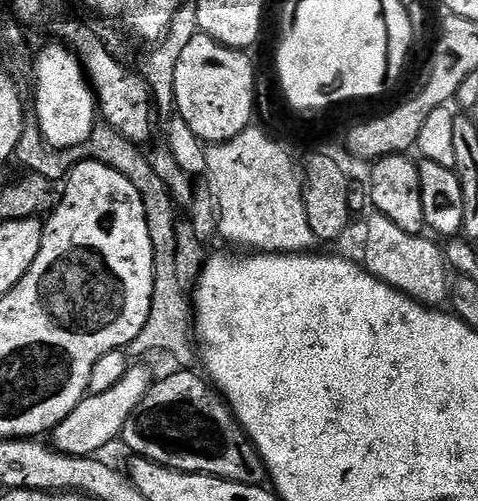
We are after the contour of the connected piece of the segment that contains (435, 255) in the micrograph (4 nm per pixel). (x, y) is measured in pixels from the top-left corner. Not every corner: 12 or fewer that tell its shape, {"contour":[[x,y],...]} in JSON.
{"contour":[[382,213],[366,223],[363,268],[427,307],[452,277],[434,240]]}

